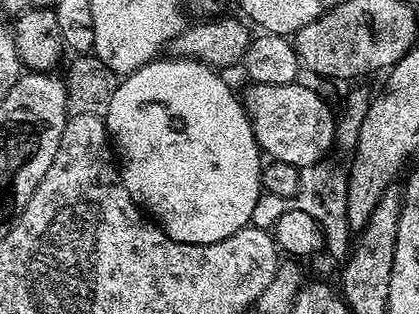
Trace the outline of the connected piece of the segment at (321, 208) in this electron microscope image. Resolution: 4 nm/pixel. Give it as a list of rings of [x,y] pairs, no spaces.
[[[328,159],[320,160],[312,166],[301,168],[298,181],[298,193],[292,198],[278,198],[273,195],[261,194],[259,203],[254,207],[252,223],[255,227],[269,230],[276,223],[278,217],[291,209],[299,209],[308,213],[314,221],[318,221],[323,229],[325,252],[337,261],[348,258],[351,252],[352,228],[349,225],[347,212],[348,175],[345,168],[334,165]]]

